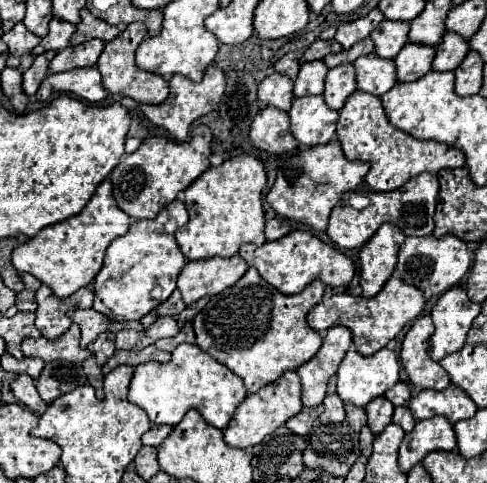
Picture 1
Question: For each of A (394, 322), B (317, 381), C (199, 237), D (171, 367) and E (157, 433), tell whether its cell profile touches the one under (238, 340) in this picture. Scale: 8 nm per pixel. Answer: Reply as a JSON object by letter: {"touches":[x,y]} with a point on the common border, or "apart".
{"A":{"touches":[307,321]},"B":{"touches":[313,355]},"C":"apart","D":{"touches":[224,365]},"E":"apart"}

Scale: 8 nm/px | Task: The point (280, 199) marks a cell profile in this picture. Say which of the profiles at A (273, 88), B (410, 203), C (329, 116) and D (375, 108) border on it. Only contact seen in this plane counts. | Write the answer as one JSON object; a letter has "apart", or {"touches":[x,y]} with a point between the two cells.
{"A":"apart","B":{"touches":[329,215]},"C":{"touches":[315,145]},"D":{"touches":[354,160]}}

